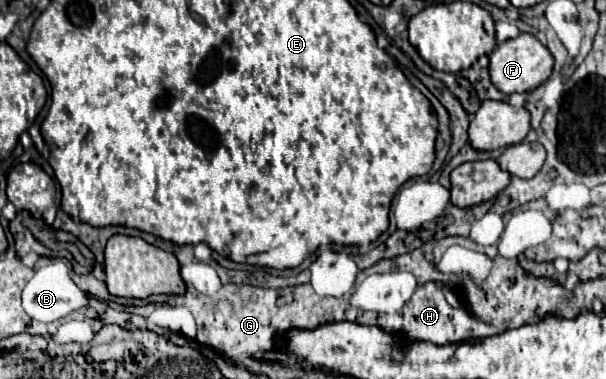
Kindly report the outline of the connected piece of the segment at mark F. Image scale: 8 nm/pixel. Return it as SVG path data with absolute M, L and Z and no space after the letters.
M519 34L517 38L505 40L505 42L497 44L489 56L491 82L503 94L529 92L529 90L541 86L551 76L551 68L553 68L551 52L533 34Z

